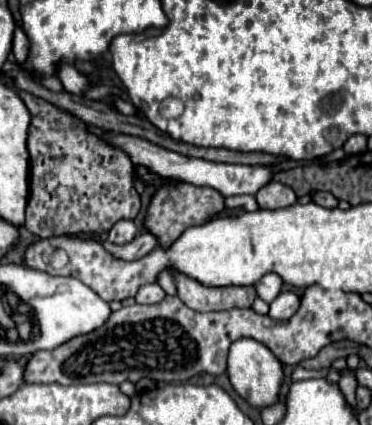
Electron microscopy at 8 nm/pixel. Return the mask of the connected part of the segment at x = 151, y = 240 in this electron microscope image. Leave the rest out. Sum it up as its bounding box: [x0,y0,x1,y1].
[104,232,158,260]

